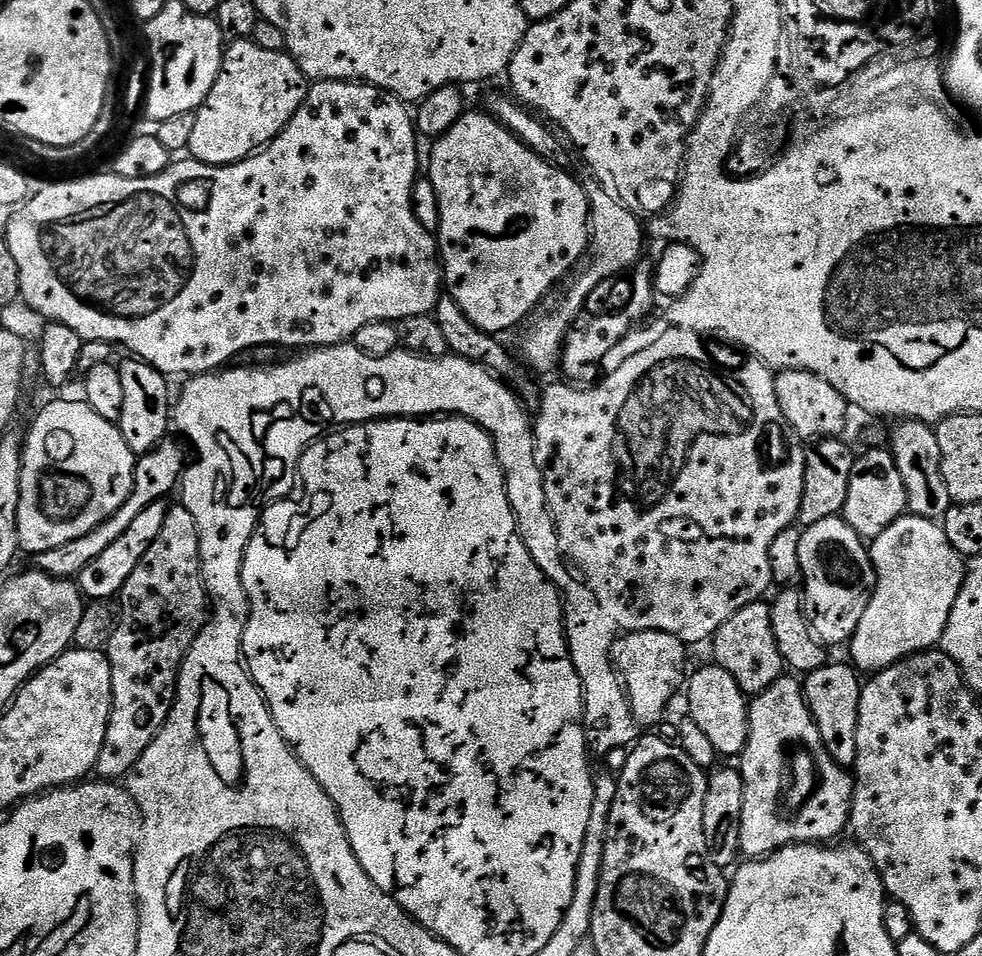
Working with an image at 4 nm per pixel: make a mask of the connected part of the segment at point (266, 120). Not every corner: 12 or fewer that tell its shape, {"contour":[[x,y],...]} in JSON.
{"contour":[[231,41],[187,155],[242,162],[290,123],[308,77]]}

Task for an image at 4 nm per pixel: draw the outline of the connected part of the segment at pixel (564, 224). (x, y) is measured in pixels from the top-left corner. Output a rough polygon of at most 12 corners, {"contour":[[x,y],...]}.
{"contour":[[487,111],[431,145],[447,295],[520,324],[590,248],[584,185]]}

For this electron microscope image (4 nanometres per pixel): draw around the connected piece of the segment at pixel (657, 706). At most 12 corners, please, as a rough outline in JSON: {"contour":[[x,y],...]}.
{"contour":[[630,632],[612,659],[637,725],[656,724],[685,683],[688,652]]}

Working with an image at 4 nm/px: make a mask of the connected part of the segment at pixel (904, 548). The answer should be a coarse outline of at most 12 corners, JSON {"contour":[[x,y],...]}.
{"contour":[[935,520],[871,541],[872,601],[850,641],[875,674],[939,645],[965,557]]}

